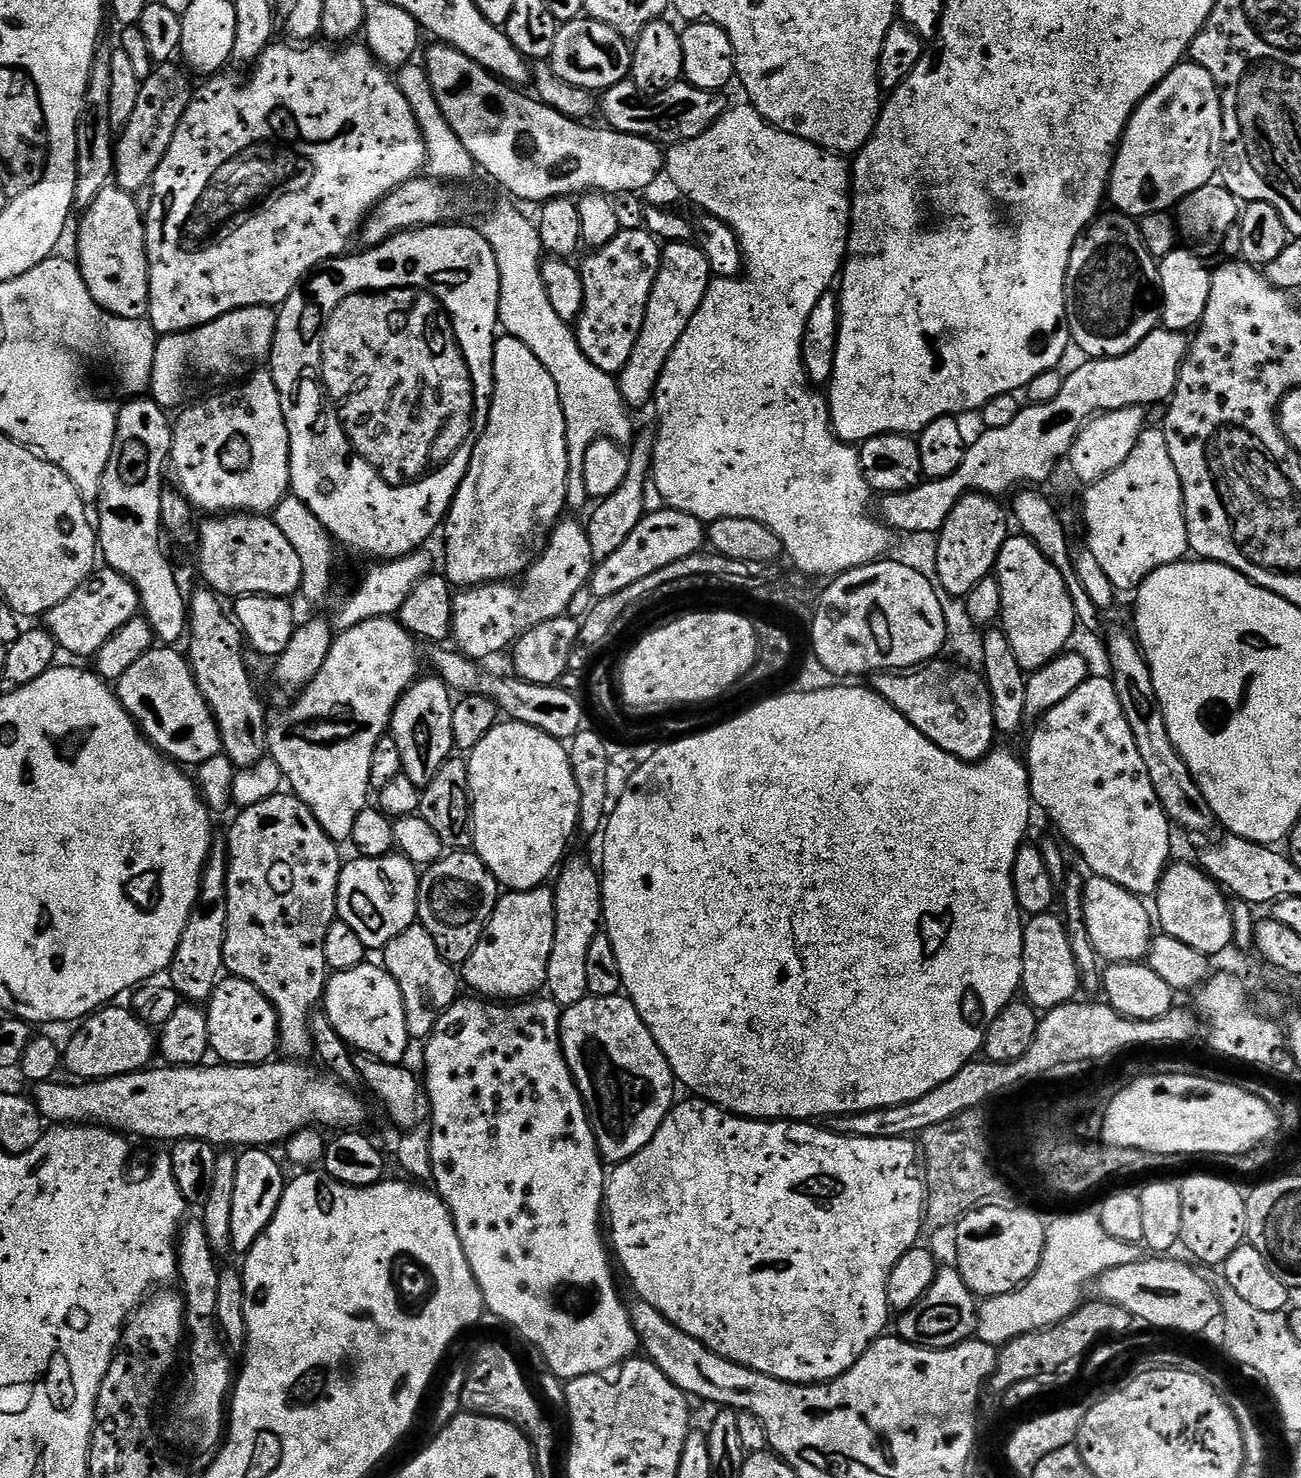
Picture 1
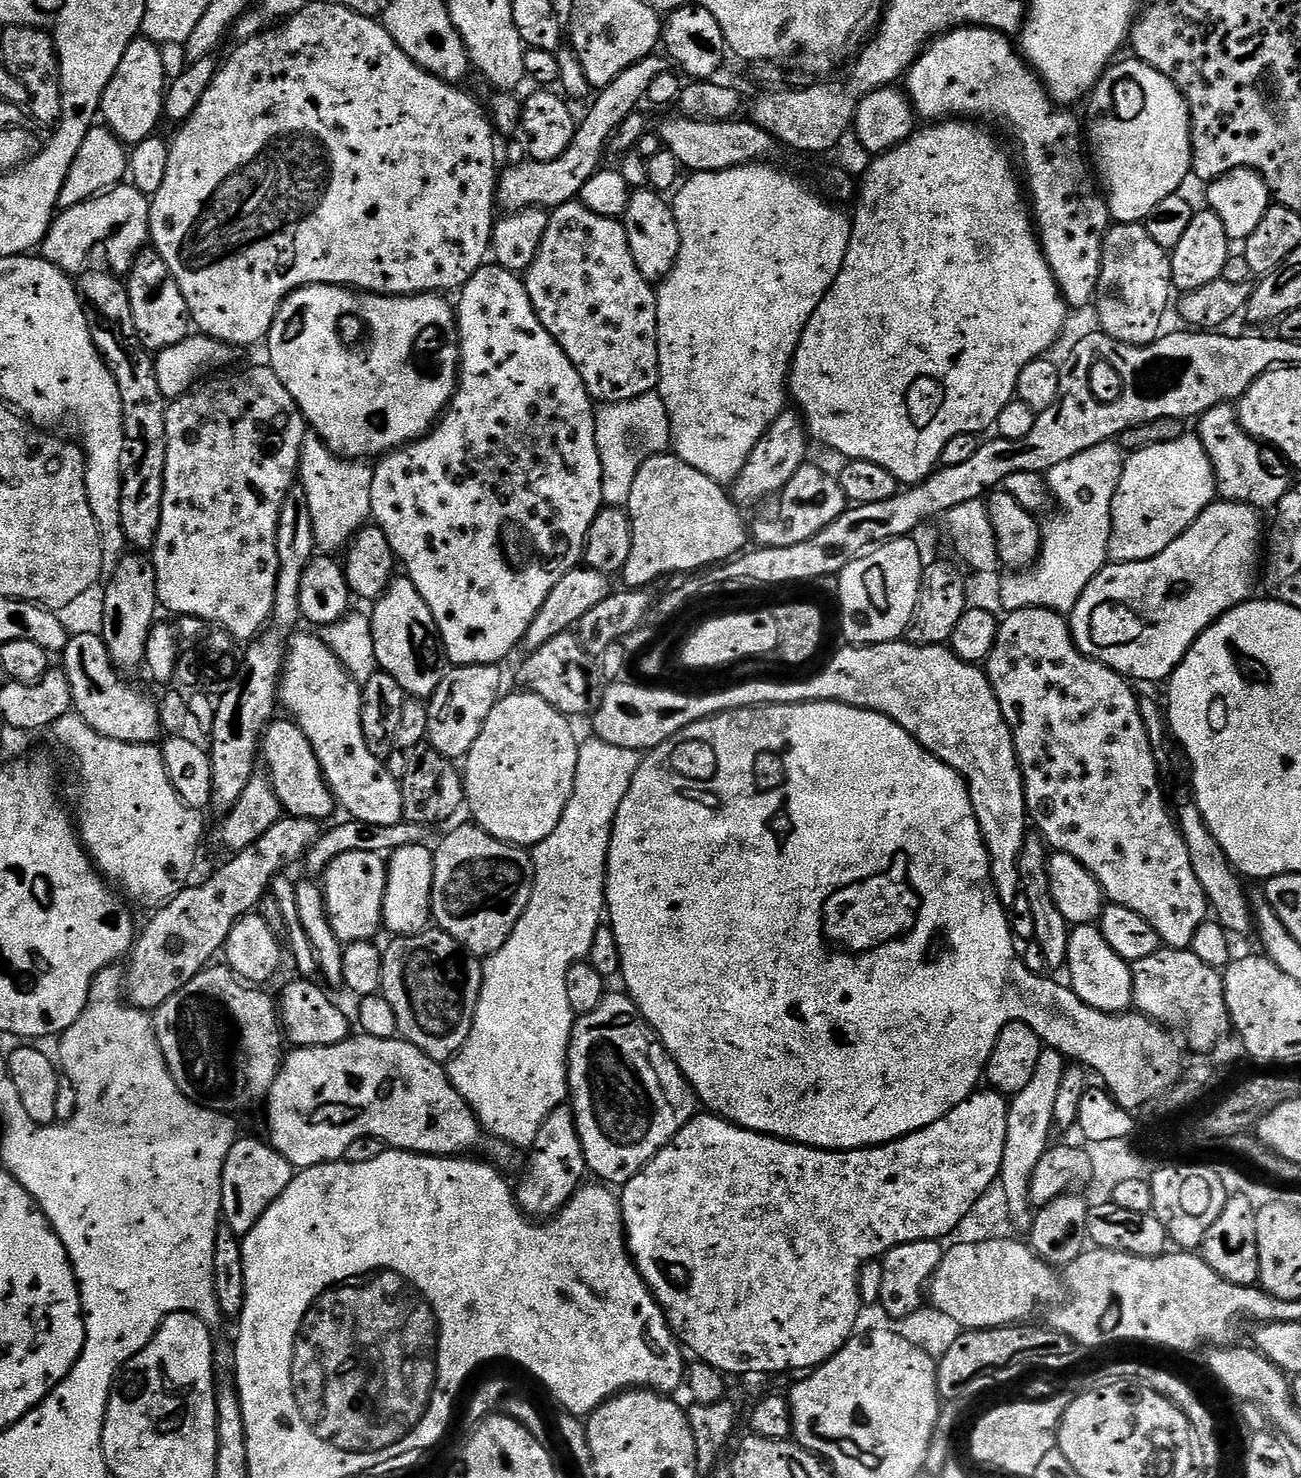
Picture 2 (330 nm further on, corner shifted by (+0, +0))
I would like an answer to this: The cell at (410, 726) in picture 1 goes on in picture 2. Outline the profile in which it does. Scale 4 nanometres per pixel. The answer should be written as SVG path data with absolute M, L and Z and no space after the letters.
M396 578L384 595L375 601L373 608L376 609L370 612L370 619L379 671L395 678L398 686L402 686L409 697L430 698L450 668L450 661L444 654L444 644L440 640L440 631L434 622L434 614L430 614L430 606L426 606L412 580Z

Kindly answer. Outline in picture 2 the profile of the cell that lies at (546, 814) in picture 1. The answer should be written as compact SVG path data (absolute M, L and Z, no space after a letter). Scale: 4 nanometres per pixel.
M516 690L513 696L501 695L490 710L477 741L463 761L462 775L464 798L471 819L494 839L531 849L554 834L554 826L558 826L566 810L566 802L570 802L578 770L580 744L568 724L571 724L569 717L533 692L523 690Z

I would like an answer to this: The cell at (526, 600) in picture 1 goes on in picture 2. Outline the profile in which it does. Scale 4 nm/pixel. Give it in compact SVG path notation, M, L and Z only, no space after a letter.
M499 266L480 268L459 289L460 304L455 305L456 322L460 326L460 379L452 401L444 409L442 419L436 427L418 440L413 440L403 448L395 449L375 465L370 486L371 519L375 527L381 528L390 538L397 561L406 571L407 579L414 582L418 594L430 606L434 622L440 631L444 644L444 654L453 665L497 664L506 659L517 647L523 645L530 622L542 610L542 602L550 598L550 590L566 578L571 568L577 567L584 559L584 548L588 545L590 526L598 518L600 509L605 507L602 498L602 462L596 441L596 412L594 401L589 396L576 367L566 358L562 346L538 322L538 314L530 302L523 279L517 273Z

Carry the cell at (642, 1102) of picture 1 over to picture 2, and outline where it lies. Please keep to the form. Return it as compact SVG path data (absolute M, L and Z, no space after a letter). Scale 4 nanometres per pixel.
M609 991L585 1016L576 1016L568 1047L568 1094L576 1115L578 1138L582 1142L588 1172L608 1186L622 1186L658 1154L697 1115L698 1101L692 1084L664 1048L660 1037L646 1022L632 997L623 991Z

